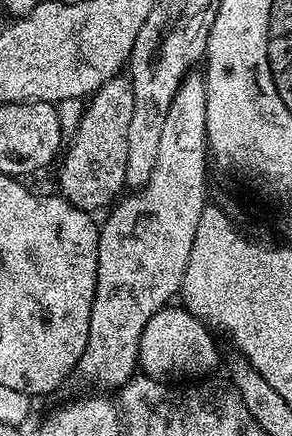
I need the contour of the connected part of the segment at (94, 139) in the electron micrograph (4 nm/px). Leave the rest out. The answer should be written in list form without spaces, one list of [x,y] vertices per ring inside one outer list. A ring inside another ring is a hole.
[[[117,75],[102,83],[99,91],[93,93],[83,106],[81,121],[70,137],[72,146],[63,150],[59,162],[59,196],[65,197],[79,209],[97,211],[104,208],[107,210],[125,192],[126,134],[130,132],[130,115],[134,115],[131,80],[127,76]]]

